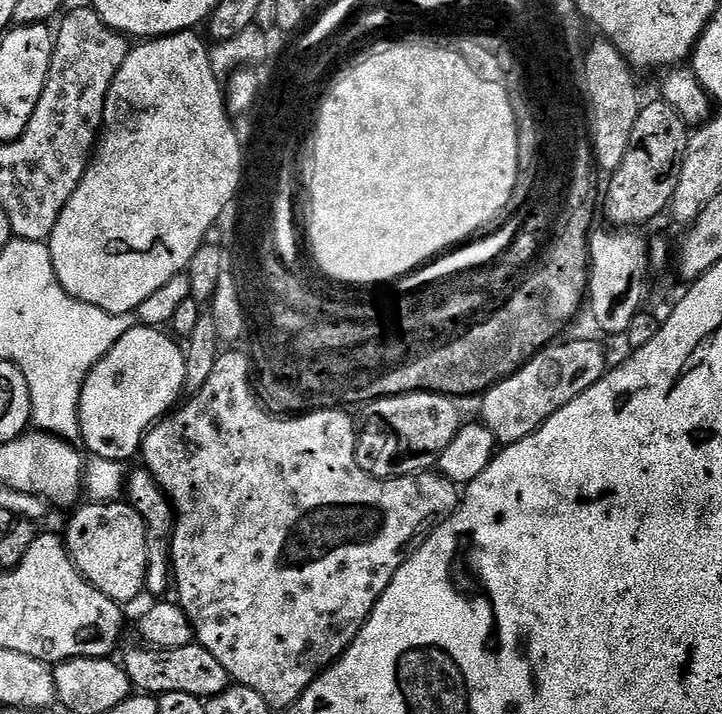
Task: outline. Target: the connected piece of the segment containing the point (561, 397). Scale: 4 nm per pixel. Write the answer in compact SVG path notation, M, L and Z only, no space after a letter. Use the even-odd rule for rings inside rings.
M568 340L565 344L560 343L549 344L534 358L530 358L530 362L526 362L526 366L522 366L510 378L498 382L479 397L479 419L492 431L497 445L507 446L534 434L534 430L538 430L551 416L558 414L558 410L562 410L562 406L574 402L574 398L578 398L578 394L590 390L590 386L594 386L594 382L601 380L605 372L609 371L608 356L598 341Z

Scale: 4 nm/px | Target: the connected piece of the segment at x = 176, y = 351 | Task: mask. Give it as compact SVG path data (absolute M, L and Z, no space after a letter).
M132 326L92 367L80 395L80 440L92 456L128 462L141 451L148 429L177 407L185 391L186 362L185 349L175 342L167 331Z

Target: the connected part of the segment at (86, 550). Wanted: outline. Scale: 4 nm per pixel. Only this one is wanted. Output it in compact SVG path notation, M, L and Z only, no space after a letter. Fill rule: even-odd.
M127 502L87 503L81 503L71 513L68 529L62 532L64 547L72 565L98 590L102 590L106 598L127 606L144 592L150 533L144 519Z

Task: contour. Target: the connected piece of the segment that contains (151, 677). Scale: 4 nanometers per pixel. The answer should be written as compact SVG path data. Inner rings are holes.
M193 642L166 650L165 648L149 648L139 646L132 648L122 659L122 667L132 682L133 689L144 694L163 694L166 692L177 692L178 694L194 694L201 698L217 696L230 687L228 671L222 667L222 662L210 654L210 650L201 648Z

